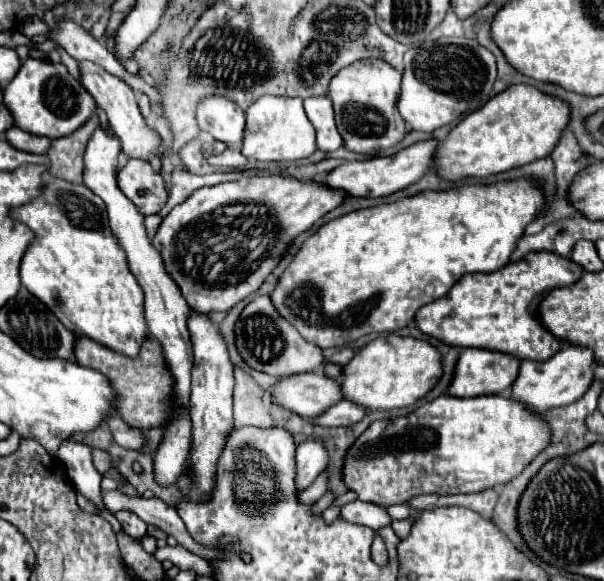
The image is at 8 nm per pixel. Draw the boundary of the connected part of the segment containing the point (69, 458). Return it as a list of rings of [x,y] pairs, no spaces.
[[[66,439],[66,441],[62,441],[56,457],[64,463],[66,473],[72,479],[74,487],[80,489],[80,493],[86,499],[90,499],[94,505],[104,509],[104,505],[100,503],[102,475],[96,471],[94,463],[92,463],[92,449],[84,443],[76,443],[76,441]]]

